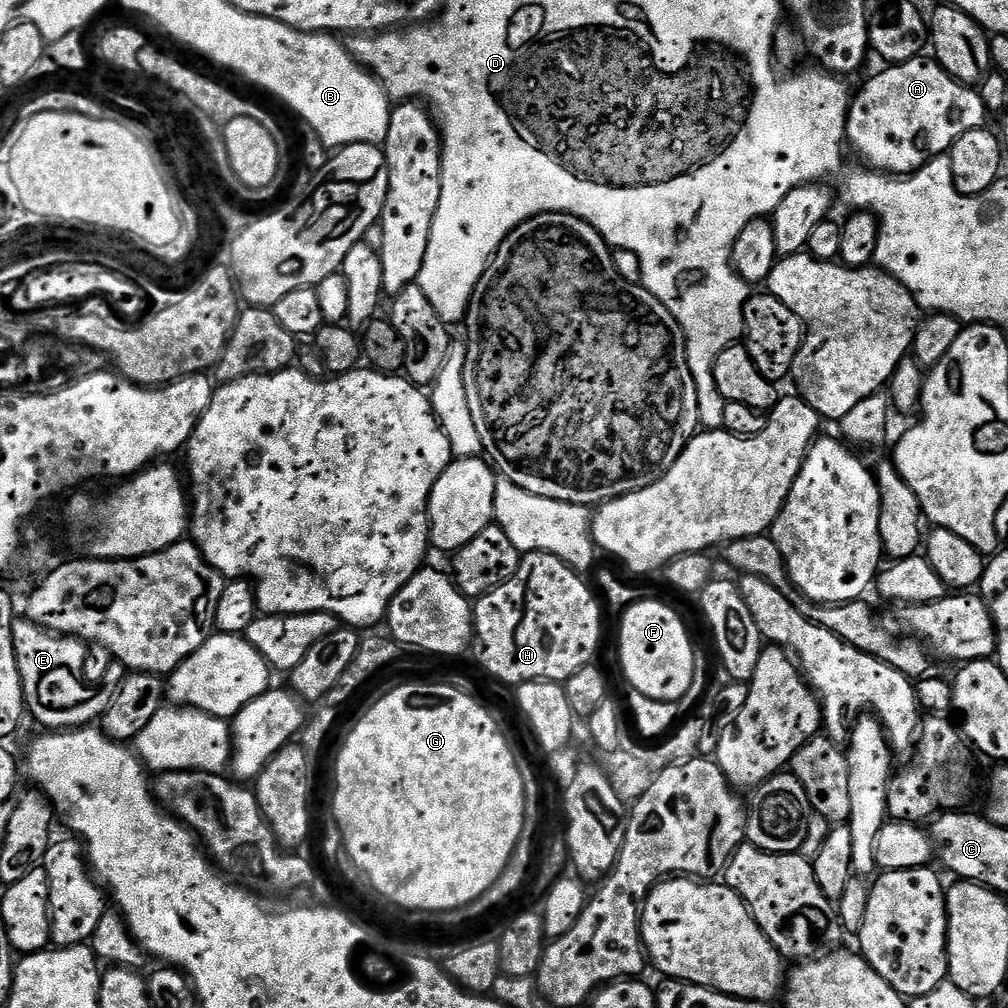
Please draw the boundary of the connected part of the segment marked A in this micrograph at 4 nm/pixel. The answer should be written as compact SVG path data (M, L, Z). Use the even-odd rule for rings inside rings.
M923 55L914 57L905 64L881 67L877 76L872 76L860 88L860 93L851 97L848 106L847 143L865 160L869 169L880 174L911 174L923 164L929 164L936 156L945 155L966 130L985 127L990 113L975 87L956 80L934 58L924 60Z

